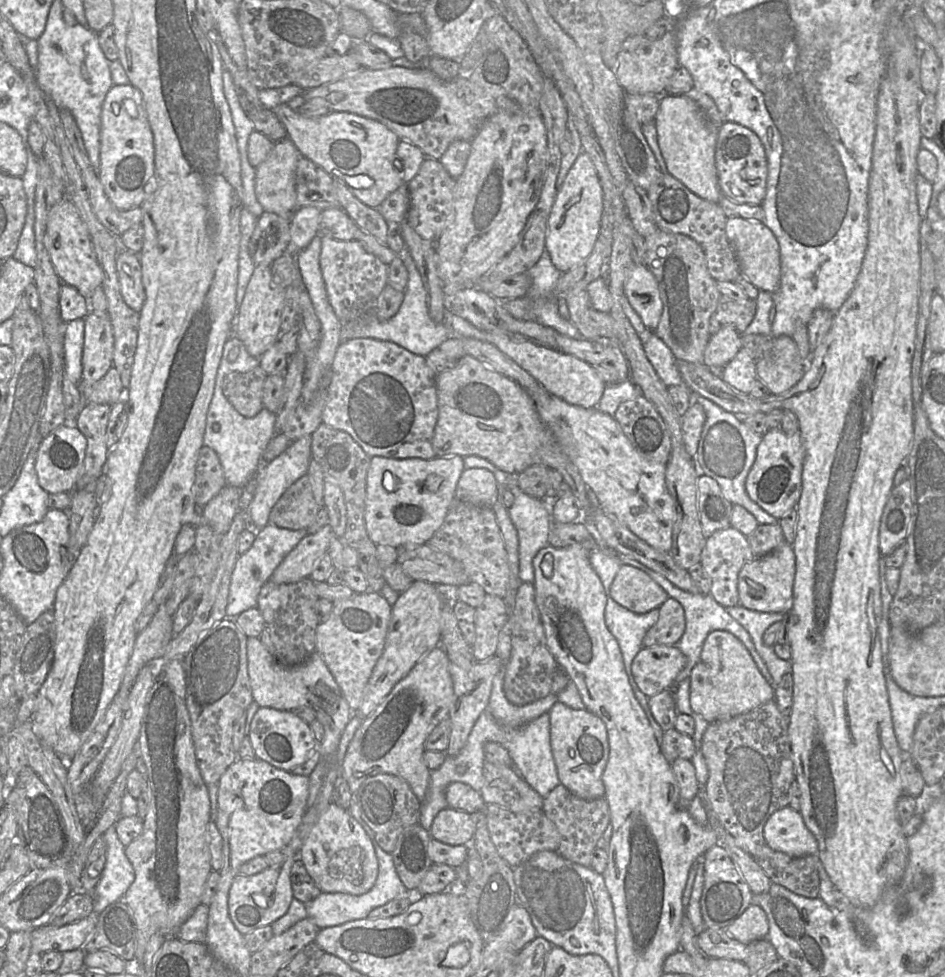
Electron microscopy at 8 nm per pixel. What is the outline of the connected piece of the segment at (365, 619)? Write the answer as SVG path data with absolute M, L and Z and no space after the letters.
M377 592L355 593L346 600L332 603L330 616L316 628L315 652L330 670L350 709L357 712L368 680L383 652L392 607Z

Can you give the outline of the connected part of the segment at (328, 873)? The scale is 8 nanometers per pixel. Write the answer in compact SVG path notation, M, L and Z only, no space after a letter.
M334 801L304 839L299 859L319 889L325 893L362 895L373 887L378 875L378 860L369 836L348 809Z

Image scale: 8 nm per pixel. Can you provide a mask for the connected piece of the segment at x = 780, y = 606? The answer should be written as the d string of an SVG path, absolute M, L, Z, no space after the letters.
M784 541L773 551L761 557L754 557L738 574L739 604L760 612L788 614L793 605L793 584L795 577L795 554L792 544Z

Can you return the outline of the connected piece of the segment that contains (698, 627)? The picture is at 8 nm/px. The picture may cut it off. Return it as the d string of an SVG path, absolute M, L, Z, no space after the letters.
M617 553L616 555L622 564L633 566L635 568L638 568L644 571L646 574L648 574L658 585L660 585L665 590L665 592L668 594L670 598L677 600L684 609L685 630L684 630L683 635L681 636L681 638L675 645L681 650L681 652L686 657L686 665L680 671L680 673L677 675L676 678L678 678L684 672L686 672L687 677L689 677L693 669L691 668L692 665L696 665L696 663L698 662L700 658L703 643L707 635L714 630L724 630L724 631L728 631L732 633L735 637L737 637L742 642L742 644L747 648L747 650L751 654L752 658L754 659L757 667L761 671L764 678L767 680L768 683L773 684L772 677L764 661L762 660L760 655L757 653L755 646L752 642L752 638L747 632L747 630L741 624L739 624L733 617L731 617L728 611L726 610L726 608L724 608L719 603L717 603L711 595L703 594L703 593L691 593L691 592L682 590L681 588L671 583L663 575L646 567L639 561L629 558L628 556L625 556L625 555L620 555Z

